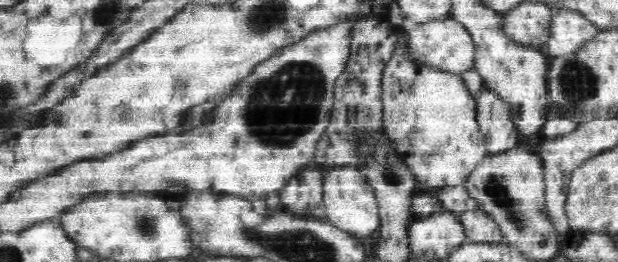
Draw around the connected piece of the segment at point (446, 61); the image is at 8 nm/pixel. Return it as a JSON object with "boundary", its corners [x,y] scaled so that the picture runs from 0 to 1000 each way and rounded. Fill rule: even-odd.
{"boundary":[[[725,65],[672,95],[662,111],[662,176],[670,221],[706,263],[746,282],[756,263],[769,260],[770,168],[754,99],[738,69]]]}

